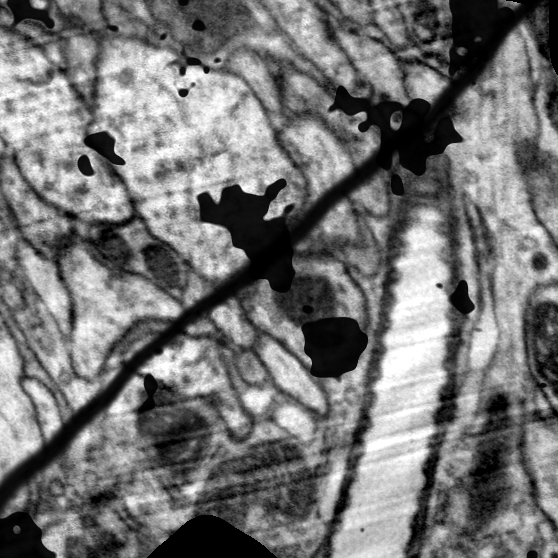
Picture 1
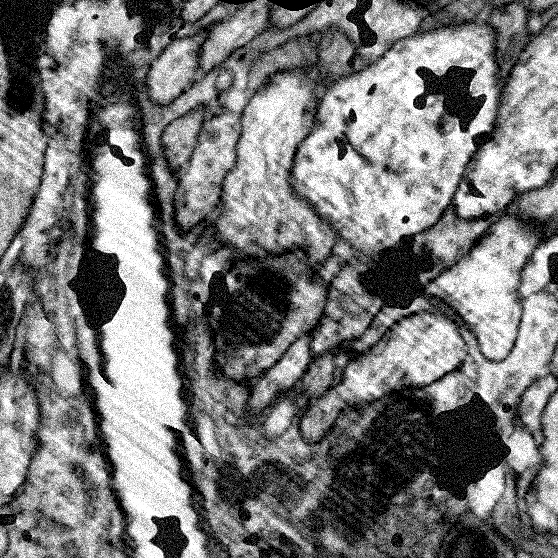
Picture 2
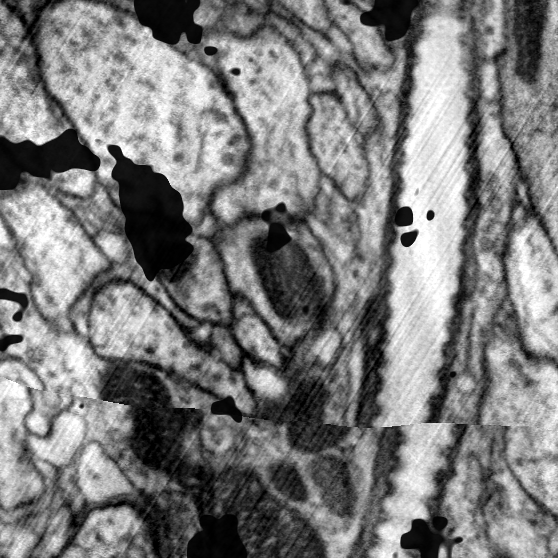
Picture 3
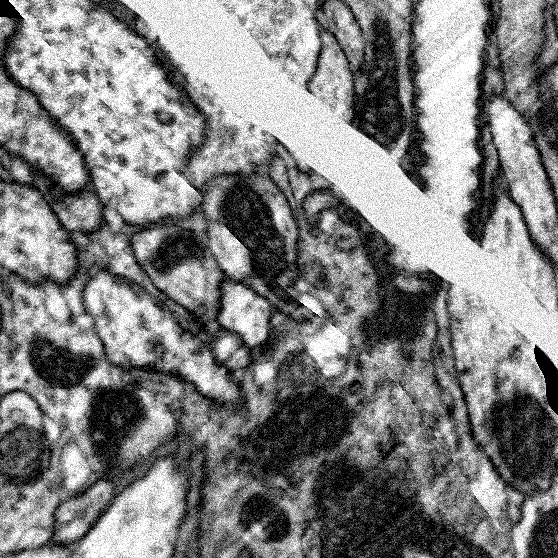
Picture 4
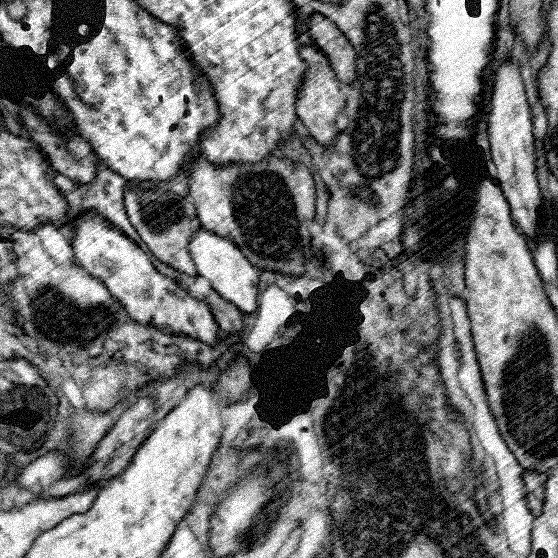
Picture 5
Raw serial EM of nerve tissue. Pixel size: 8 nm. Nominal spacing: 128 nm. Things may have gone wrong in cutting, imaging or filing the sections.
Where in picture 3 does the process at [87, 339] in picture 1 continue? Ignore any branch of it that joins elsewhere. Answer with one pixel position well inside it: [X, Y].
[64, 262]

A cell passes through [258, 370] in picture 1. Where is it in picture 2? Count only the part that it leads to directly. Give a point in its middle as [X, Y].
[315, 382]

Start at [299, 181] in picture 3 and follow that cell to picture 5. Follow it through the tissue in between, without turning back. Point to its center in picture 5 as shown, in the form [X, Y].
[246, 42]

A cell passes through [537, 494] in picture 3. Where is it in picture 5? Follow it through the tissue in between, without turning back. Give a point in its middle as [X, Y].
[526, 360]

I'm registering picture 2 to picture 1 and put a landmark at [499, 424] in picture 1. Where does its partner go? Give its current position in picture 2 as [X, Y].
[39, 422]

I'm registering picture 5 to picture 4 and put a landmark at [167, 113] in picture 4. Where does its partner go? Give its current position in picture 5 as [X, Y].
[198, 108]

